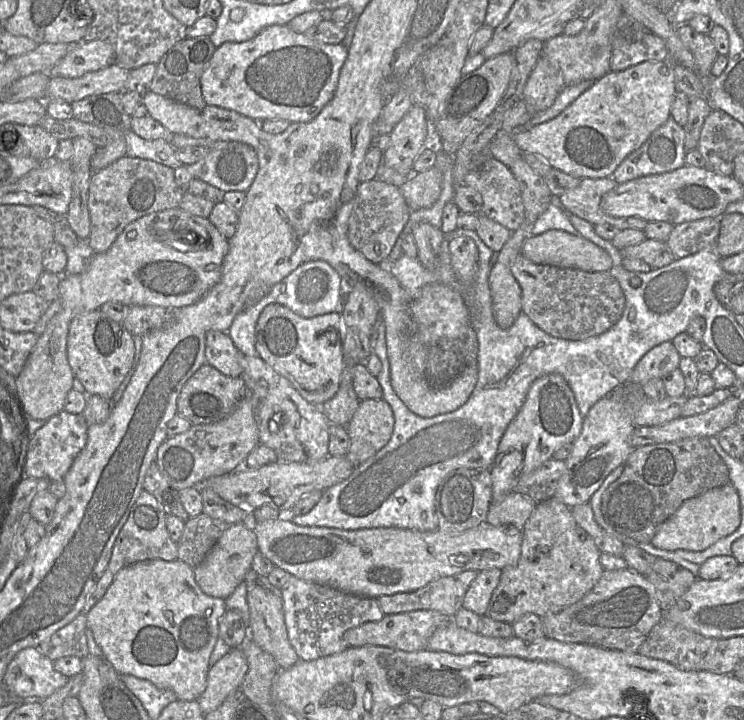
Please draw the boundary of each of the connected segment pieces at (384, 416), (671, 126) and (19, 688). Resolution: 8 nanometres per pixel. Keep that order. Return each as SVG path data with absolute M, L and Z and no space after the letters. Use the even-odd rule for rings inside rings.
M384 399L362 400L347 425L350 447L347 458L360 465L379 452L390 441L395 418Z
M670 117L637 150L622 161L611 178L617 184L621 184L685 166L684 139L684 127Z
M29 647L19 651L9 663L2 683L18 697L46 699L63 687L68 680L69 677L54 669L53 661L45 656L39 648Z

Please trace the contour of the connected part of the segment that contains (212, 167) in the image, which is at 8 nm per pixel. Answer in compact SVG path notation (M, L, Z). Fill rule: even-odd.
M237 141L217 142L208 148L207 155L199 162L185 165L192 177L224 193L247 192L259 170L254 148Z

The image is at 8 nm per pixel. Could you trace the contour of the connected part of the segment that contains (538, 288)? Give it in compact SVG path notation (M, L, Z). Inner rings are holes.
M521 253L511 266L521 288L521 311L547 334L566 340L584 340L613 327L625 309L625 296L609 271L589 272L537 264Z

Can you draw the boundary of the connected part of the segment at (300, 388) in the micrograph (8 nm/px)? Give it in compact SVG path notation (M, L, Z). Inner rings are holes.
M270 304L256 325L258 355L279 375L286 378L308 402L322 406L341 386L346 366L342 340L345 336L341 313L304 318L280 304Z

